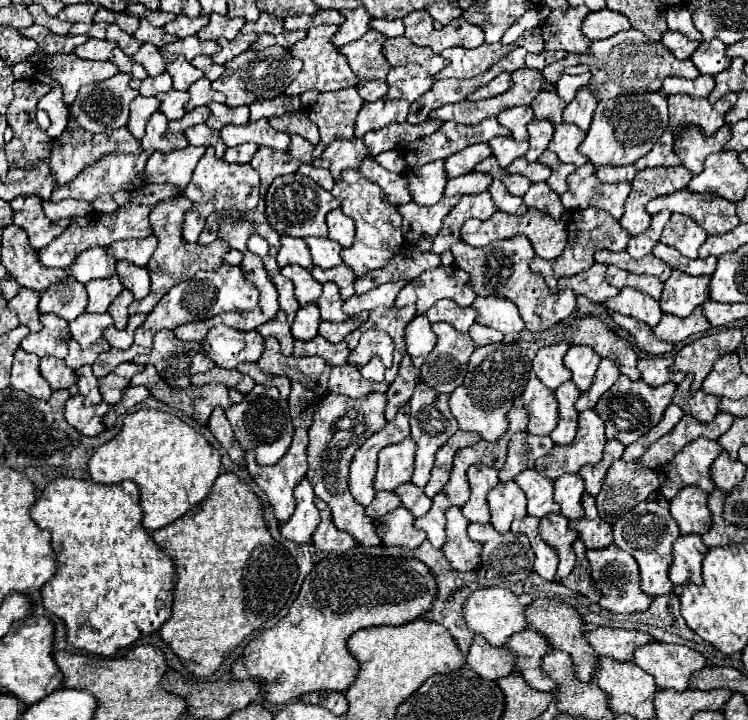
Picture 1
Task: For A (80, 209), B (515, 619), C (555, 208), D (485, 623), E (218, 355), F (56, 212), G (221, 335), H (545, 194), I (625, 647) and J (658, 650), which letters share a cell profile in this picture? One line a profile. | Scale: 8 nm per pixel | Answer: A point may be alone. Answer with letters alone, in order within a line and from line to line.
A F
B D
C H
E G
I
J

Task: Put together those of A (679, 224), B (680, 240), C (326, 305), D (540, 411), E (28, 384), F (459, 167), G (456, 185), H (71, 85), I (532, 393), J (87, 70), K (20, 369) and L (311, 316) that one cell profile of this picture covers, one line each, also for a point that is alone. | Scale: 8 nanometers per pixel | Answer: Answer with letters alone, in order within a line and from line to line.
A B
C
D I
E K
F
G
H J
L

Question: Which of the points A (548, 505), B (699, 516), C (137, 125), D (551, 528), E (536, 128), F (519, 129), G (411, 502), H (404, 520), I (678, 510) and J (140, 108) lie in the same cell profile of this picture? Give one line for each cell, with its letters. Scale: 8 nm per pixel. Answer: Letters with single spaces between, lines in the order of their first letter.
A
B I
C J
D
E
F
G
H

